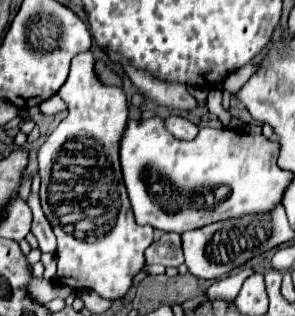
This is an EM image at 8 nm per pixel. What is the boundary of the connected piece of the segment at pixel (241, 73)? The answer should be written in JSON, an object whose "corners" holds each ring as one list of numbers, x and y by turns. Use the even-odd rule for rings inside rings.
{"corners":[[246,64,246,66,242,66,238,72,232,72,232,74,224,80,224,88,226,88,230,94,238,92,238,88,242,88,244,82,246,82,256,70,258,70,258,64]]}

